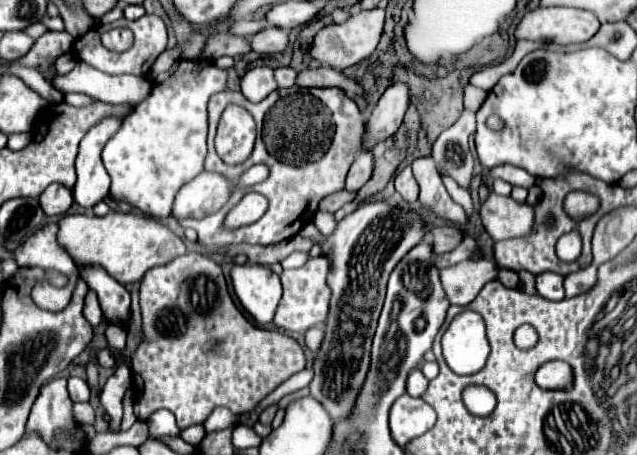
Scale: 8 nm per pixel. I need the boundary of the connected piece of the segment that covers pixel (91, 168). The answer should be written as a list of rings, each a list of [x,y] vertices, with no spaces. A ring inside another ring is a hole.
[[[104,118],[84,136],[80,144],[80,154],[76,158],[78,180],[76,186],[72,188],[72,194],[78,206],[86,210],[94,208],[108,196],[110,178],[102,166],[100,152],[108,142],[108,138],[120,128],[120,122],[122,122],[120,118]]]

